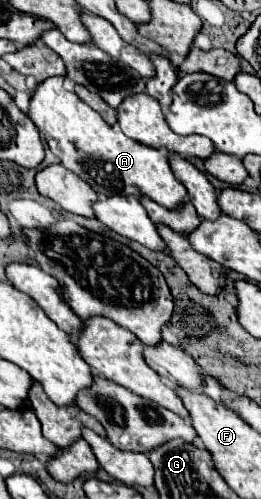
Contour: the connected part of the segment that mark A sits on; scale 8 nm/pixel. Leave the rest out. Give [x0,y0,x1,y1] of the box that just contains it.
[29,78,187,210]

